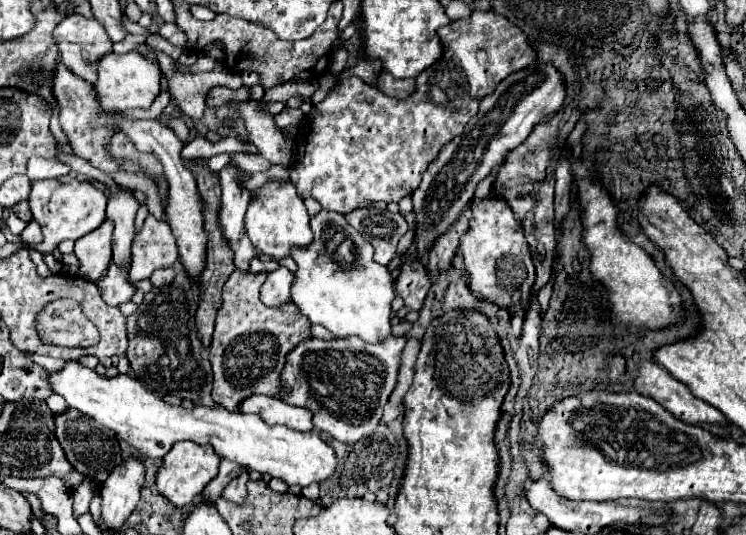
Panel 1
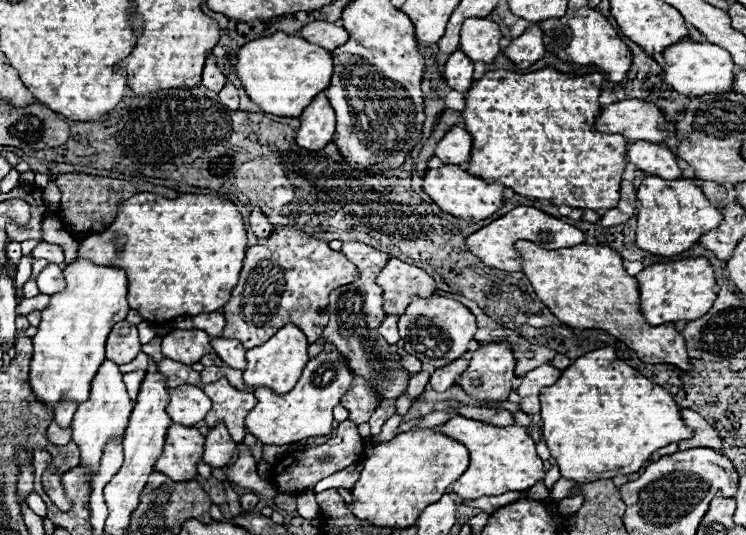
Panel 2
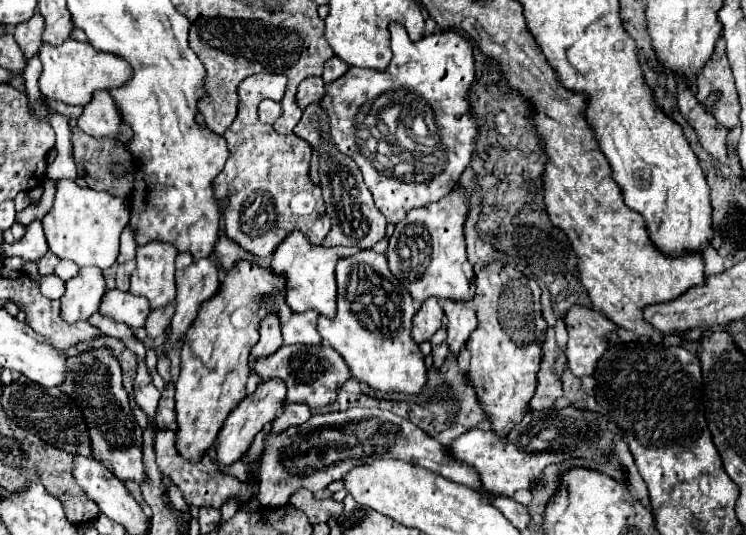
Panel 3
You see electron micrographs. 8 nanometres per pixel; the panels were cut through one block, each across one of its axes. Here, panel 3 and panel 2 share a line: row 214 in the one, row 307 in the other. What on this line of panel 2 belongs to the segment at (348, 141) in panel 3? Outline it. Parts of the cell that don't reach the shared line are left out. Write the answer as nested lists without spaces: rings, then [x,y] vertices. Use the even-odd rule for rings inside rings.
[[[390,258],[388,264],[382,268],[382,272],[376,276],[376,284],[384,290],[384,310],[386,314],[402,314],[402,310],[406,310],[406,302],[410,302],[410,296],[416,294],[416,296],[422,296],[422,298],[428,298],[434,294],[434,280],[424,272],[420,270],[418,266],[412,266],[412,264],[406,264],[398,258]]]

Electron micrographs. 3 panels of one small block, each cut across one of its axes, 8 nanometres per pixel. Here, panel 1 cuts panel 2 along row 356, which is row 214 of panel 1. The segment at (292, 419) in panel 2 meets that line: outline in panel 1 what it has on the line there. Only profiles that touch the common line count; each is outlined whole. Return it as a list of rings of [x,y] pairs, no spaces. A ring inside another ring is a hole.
[[[320,210],[310,218],[310,228],[314,232],[314,242],[310,246],[294,246],[292,258],[298,266],[294,272],[292,300],[298,310],[312,322],[328,328],[334,336],[360,336],[366,342],[380,342],[390,334],[390,304],[394,300],[394,284],[386,266],[374,262],[372,246],[366,242],[342,214],[332,210]]]

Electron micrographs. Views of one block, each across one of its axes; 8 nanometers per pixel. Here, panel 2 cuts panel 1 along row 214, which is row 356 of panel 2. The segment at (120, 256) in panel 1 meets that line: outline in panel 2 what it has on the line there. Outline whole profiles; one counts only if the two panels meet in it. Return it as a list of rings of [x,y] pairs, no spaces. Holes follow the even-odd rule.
[[[122,320],[114,330],[108,334],[106,342],[106,358],[114,360],[118,366],[128,364],[136,358],[140,352],[140,340],[138,340],[138,330],[134,324]]]

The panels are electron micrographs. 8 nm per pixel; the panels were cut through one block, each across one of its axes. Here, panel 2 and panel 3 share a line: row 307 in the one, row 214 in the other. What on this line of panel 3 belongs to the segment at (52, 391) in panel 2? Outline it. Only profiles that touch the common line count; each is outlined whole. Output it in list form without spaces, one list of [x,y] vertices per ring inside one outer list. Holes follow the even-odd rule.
[[[56,180],[56,198],[50,212],[44,216],[42,226],[48,248],[58,256],[76,262],[78,266],[110,268],[118,258],[120,234],[130,218],[128,198],[116,198],[92,188],[78,188],[72,180]]]

